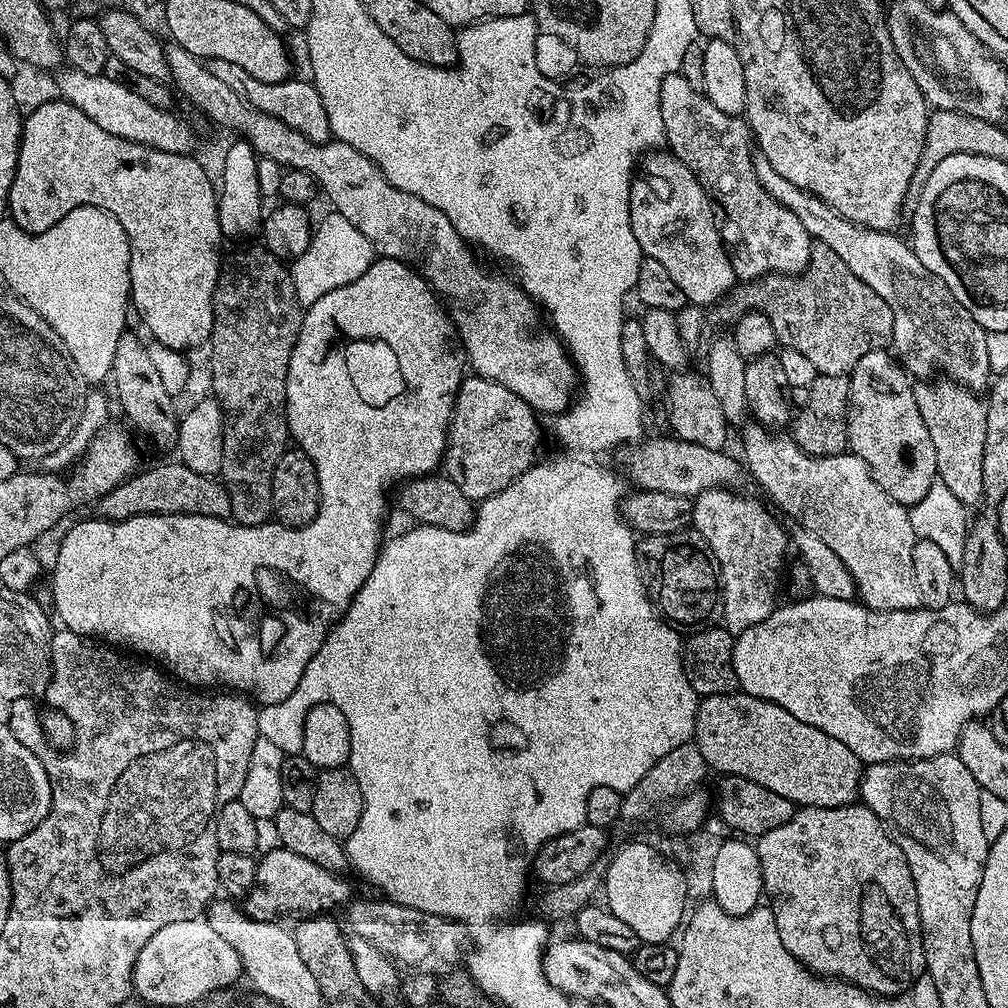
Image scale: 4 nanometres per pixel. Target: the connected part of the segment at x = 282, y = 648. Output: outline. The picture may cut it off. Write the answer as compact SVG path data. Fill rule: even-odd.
M383 258L373 260L370 270L366 270L362 278L350 282L350 286L330 290L330 294L322 294L318 302L307 305L298 342L290 354L290 366L286 374L288 435L295 447L301 448L310 462L314 462L320 483L320 505L316 517L301 528L276 526L273 532L237 524L231 519L219 520L209 516L135 516L129 520L80 520L61 538L60 549L56 552L56 565L52 568L52 604L60 615L59 623L71 632L77 632L79 636L107 641L109 645L131 650L149 661L158 662L161 669L169 673L176 672L177 681L200 690L207 689L207 684L225 684L228 687L225 689L243 694L260 706L277 704L282 702L282 698L290 698L290 694L294 694L294 686L302 682L302 674L306 666L310 666L310 658L318 654L322 642L374 570L374 562L382 547L380 523L388 508L388 487L395 480L404 482L409 478L426 476L441 467L444 447L448 445L450 413L456 403L456 392L465 378L464 349L441 297L407 264Z

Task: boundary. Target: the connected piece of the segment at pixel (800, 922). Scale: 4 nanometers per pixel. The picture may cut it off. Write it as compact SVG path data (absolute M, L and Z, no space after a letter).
M853 802L845 808L806 808L801 807L786 822L786 826L778 826L778 830L770 830L762 834L754 844L758 854L758 862L762 870L764 896L774 914L774 922L778 934L782 938L782 946L790 950L793 958L803 964L805 968L824 978L839 978L847 983L856 985L874 996L901 996L912 987L914 981L925 975L924 967L924 939L922 926L918 914L918 894L914 886L914 878L910 874L910 866L902 854L902 850L892 841L884 823L876 817L874 810L870 810L863 802Z

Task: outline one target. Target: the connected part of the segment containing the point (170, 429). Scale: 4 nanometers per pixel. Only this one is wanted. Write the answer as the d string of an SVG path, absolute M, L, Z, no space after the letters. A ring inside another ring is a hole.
M125 330L118 338L118 350L114 350L114 366L112 367L111 383L116 383L116 396L120 399L120 408L127 423L133 429L137 428L156 448L171 449L176 443L176 435L180 429L178 411L174 405L174 398L162 386L160 375L152 364L145 341L140 341L132 333Z

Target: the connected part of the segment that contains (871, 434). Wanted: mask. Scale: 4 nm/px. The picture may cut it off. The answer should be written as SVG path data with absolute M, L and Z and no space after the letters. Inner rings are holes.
M891 351L868 352L858 362L858 366L852 368L848 376L848 448L858 458L862 458L862 462L868 464L868 468L872 471L872 476L882 486L882 490L886 490L886 494L895 498L899 504L911 506L922 502L922 498L926 498L926 490L930 490L930 486L938 479L936 459L934 458L934 442L930 442L930 430L926 430L926 422L922 422L922 414L918 410L913 381L910 379L904 365L900 363L899 359Z

